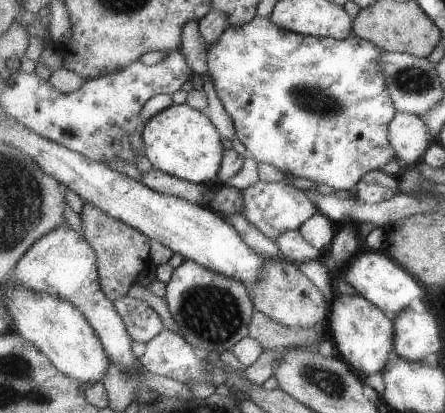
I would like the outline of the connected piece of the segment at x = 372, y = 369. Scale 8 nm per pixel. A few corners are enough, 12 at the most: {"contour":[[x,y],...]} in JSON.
{"contour":[[361,295],[329,308],[333,349],[361,378],[395,354],[393,318]]}

